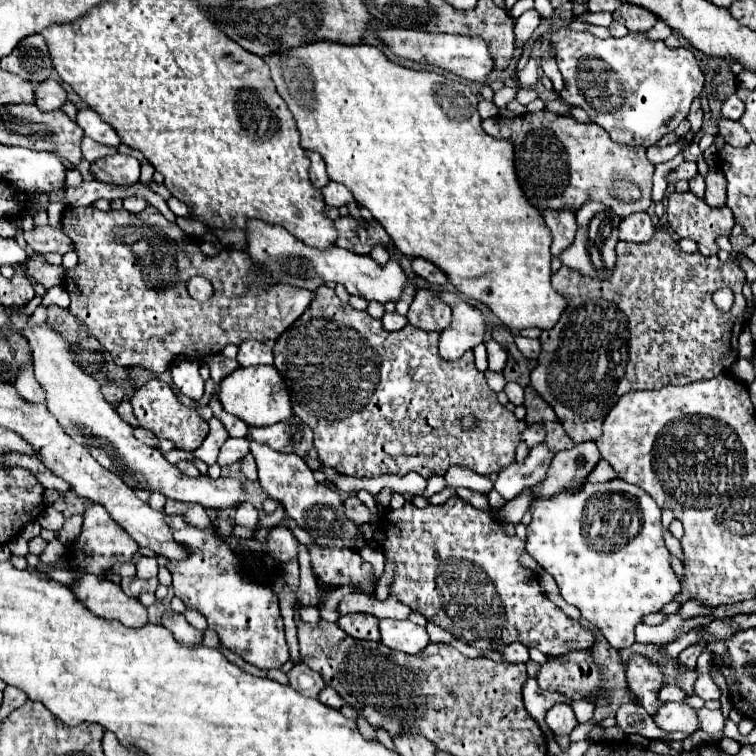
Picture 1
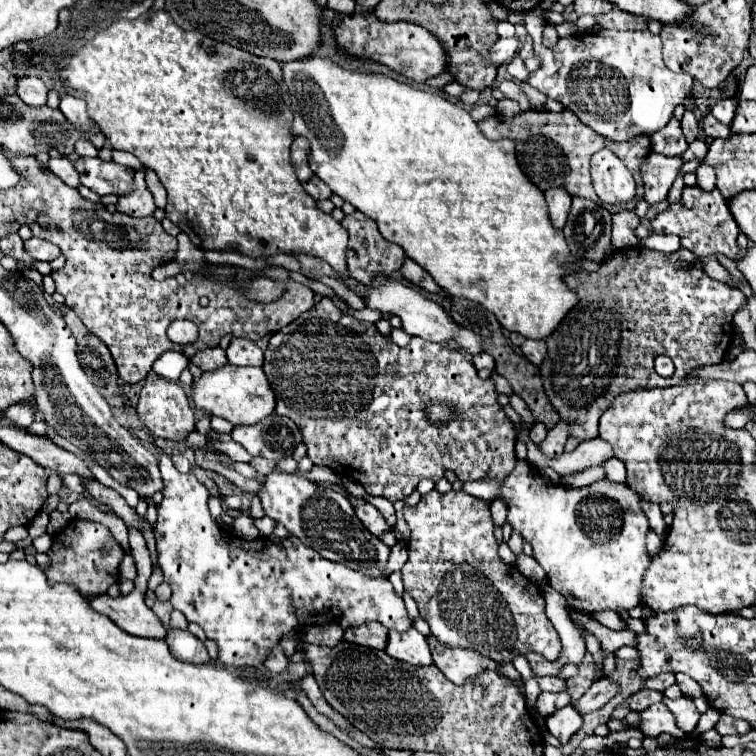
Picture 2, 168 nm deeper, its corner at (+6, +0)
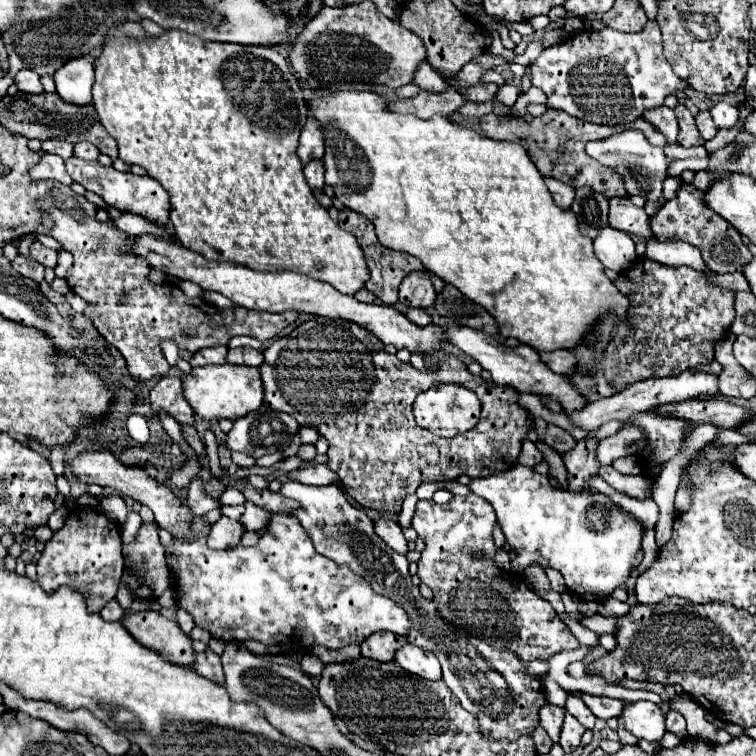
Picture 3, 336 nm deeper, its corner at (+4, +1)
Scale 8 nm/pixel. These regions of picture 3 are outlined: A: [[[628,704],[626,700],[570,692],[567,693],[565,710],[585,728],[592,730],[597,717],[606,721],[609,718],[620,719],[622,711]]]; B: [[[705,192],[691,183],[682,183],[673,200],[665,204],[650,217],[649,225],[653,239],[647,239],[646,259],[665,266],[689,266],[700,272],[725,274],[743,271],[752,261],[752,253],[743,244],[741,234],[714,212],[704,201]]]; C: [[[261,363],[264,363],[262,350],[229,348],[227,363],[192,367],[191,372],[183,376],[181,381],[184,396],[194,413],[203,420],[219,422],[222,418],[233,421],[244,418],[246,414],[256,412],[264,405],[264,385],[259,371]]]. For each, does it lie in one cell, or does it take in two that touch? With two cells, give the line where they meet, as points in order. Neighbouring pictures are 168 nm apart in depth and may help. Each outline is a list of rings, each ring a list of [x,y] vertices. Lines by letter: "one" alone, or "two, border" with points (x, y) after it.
A: two, border (578, 693), (577, 695), (584, 704), (597, 716)
B: two, border (653, 239), (661, 241), (681, 240), (691, 243), (700, 252), (704, 264), (711, 271)
C: two, border (227, 363), (243, 364), (258, 367)

